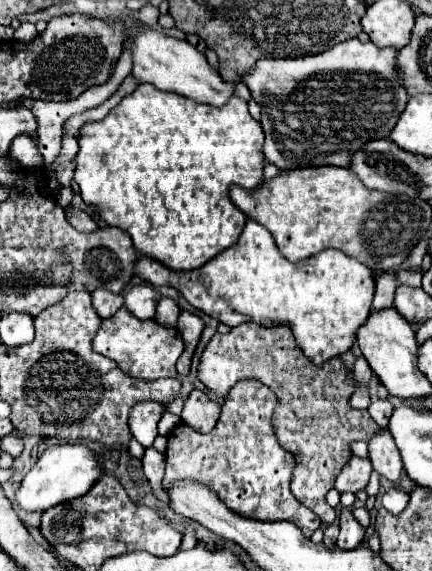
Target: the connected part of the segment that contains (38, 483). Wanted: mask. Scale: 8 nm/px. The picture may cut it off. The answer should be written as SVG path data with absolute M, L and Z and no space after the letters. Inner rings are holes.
M84 444L48 446L44 450L44 454L38 458L38 462L34 464L34 468L22 480L22 484L16 492L16 500L22 510L44 512L46 508L52 508L66 500L84 496L98 482L100 476L102 476L102 466L100 466L96 454L88 446L84 446Z

